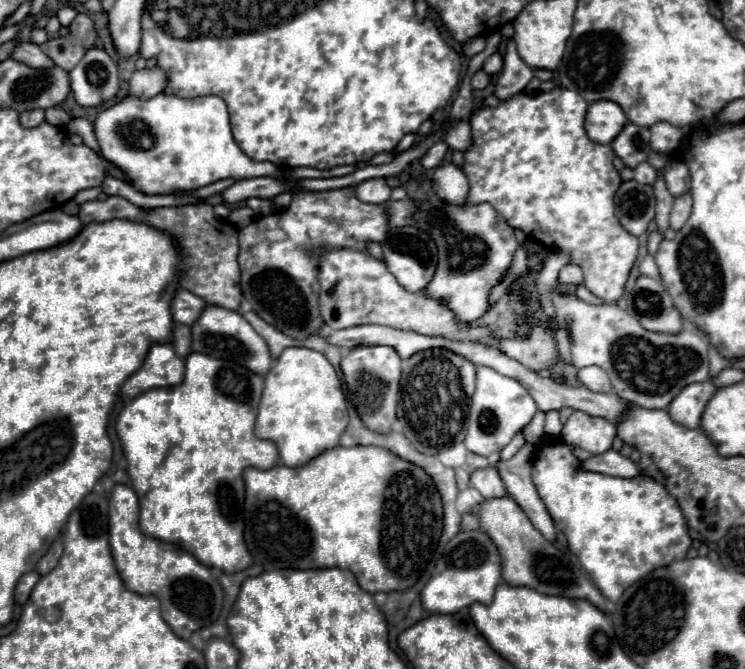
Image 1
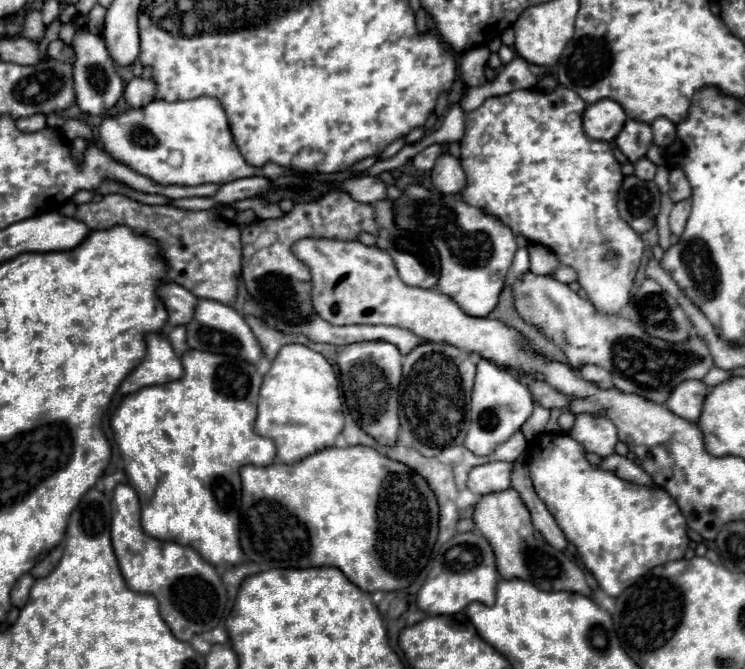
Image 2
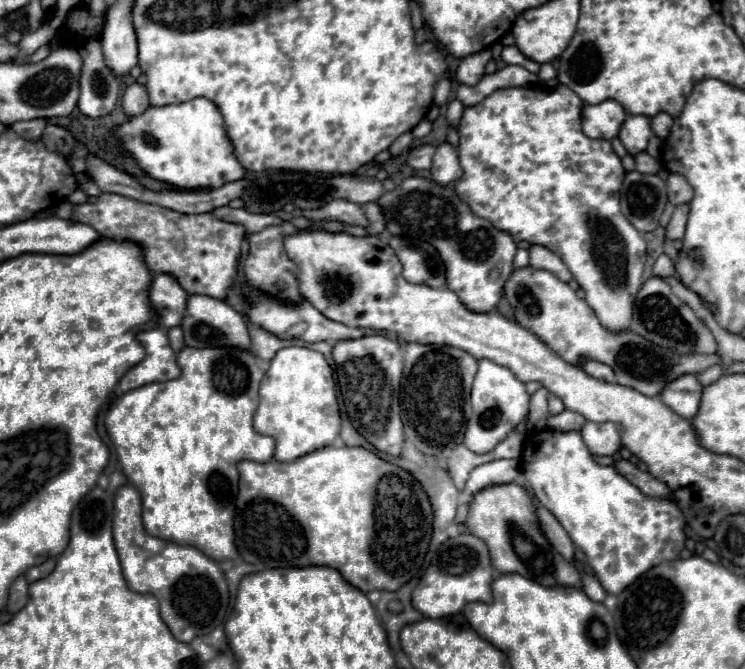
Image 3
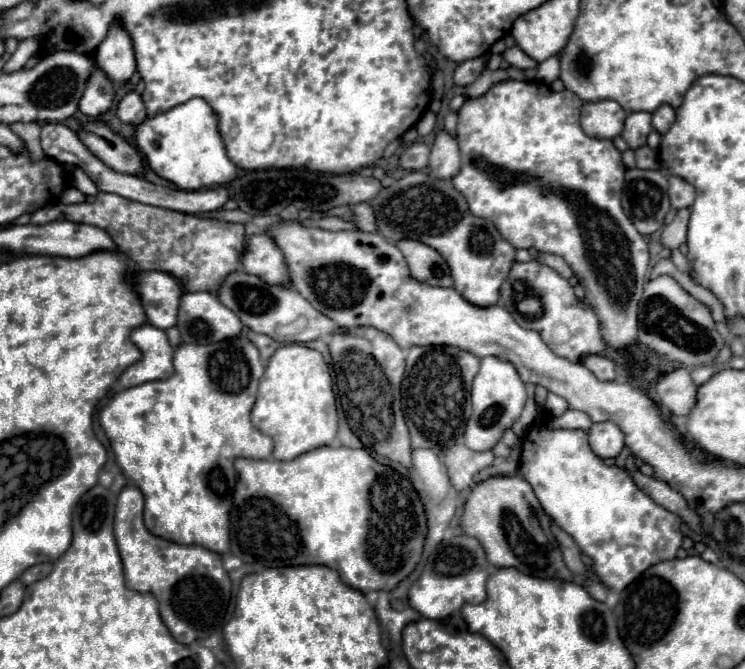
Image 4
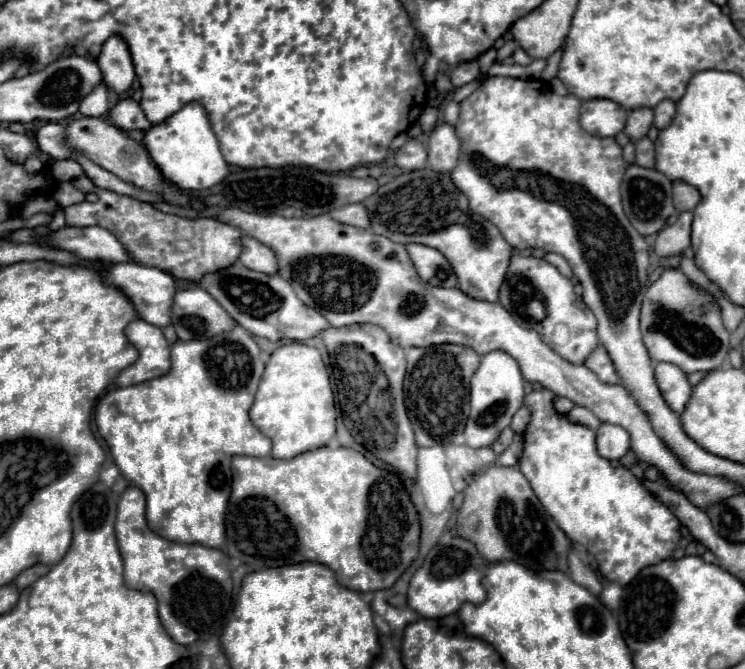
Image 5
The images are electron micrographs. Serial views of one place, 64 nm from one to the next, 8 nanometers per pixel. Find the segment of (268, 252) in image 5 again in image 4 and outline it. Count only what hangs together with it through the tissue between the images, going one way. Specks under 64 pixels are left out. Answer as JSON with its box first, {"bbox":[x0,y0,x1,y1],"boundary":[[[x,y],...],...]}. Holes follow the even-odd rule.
{"bbox":[242,234,290,286],"boundary":[[[258,234],[250,238],[248,252],[244,254],[242,268],[246,274],[258,276],[270,286],[288,286],[290,274],[284,264],[284,256],[272,236]]]}

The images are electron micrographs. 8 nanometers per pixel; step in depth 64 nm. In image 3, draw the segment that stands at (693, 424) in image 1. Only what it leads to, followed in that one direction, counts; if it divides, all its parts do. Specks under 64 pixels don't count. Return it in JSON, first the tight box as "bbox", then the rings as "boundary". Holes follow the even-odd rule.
{"bbox":[660,376,702,420],"boundary":[[[680,376],[680,380],[674,380],[664,388],[660,394],[660,400],[670,406],[678,416],[684,416],[692,420],[698,412],[702,396],[702,384],[696,380],[696,376]]]}

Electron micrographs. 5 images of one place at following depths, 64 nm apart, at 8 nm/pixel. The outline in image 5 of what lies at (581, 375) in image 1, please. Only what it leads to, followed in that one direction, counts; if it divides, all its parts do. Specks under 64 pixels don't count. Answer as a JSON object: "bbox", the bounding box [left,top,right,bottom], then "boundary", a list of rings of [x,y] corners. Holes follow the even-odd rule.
{"bbox":[586,346,618,384],"boundary":[[[598,346],[588,358],[586,358],[586,368],[590,368],[600,380],[604,380],[606,384],[616,384],[618,382],[618,374],[616,374],[616,368],[614,368],[614,362],[610,360],[608,352]]]}

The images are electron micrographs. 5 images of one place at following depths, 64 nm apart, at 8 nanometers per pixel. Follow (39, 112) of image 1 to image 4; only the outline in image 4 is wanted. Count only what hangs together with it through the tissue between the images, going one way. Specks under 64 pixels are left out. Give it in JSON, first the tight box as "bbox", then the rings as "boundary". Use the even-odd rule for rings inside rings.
{"bbox":[10,122,44,160],"boundary":[[[16,122],[10,126],[14,130],[14,134],[18,134],[22,138],[22,142],[26,144],[30,156],[34,160],[44,158],[44,152],[40,148],[40,124],[36,122]]]}

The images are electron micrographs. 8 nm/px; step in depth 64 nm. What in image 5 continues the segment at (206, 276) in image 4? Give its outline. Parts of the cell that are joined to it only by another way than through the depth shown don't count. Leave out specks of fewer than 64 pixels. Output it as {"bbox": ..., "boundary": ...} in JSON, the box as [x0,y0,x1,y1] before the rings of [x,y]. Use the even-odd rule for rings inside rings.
{"bbox":[66,180,244,282],"boundary":[[[72,180],[74,186],[88,188],[86,192],[94,192],[98,202],[80,202],[68,206],[66,224],[68,226],[102,226],[112,232],[118,242],[126,248],[128,256],[142,264],[170,272],[172,276],[188,282],[200,282],[210,272],[220,272],[232,266],[242,250],[242,236],[244,232],[232,224],[224,224],[216,218],[180,218],[172,214],[164,214],[162,210],[132,200],[130,196],[120,196],[110,190],[96,188],[90,180]]]}

